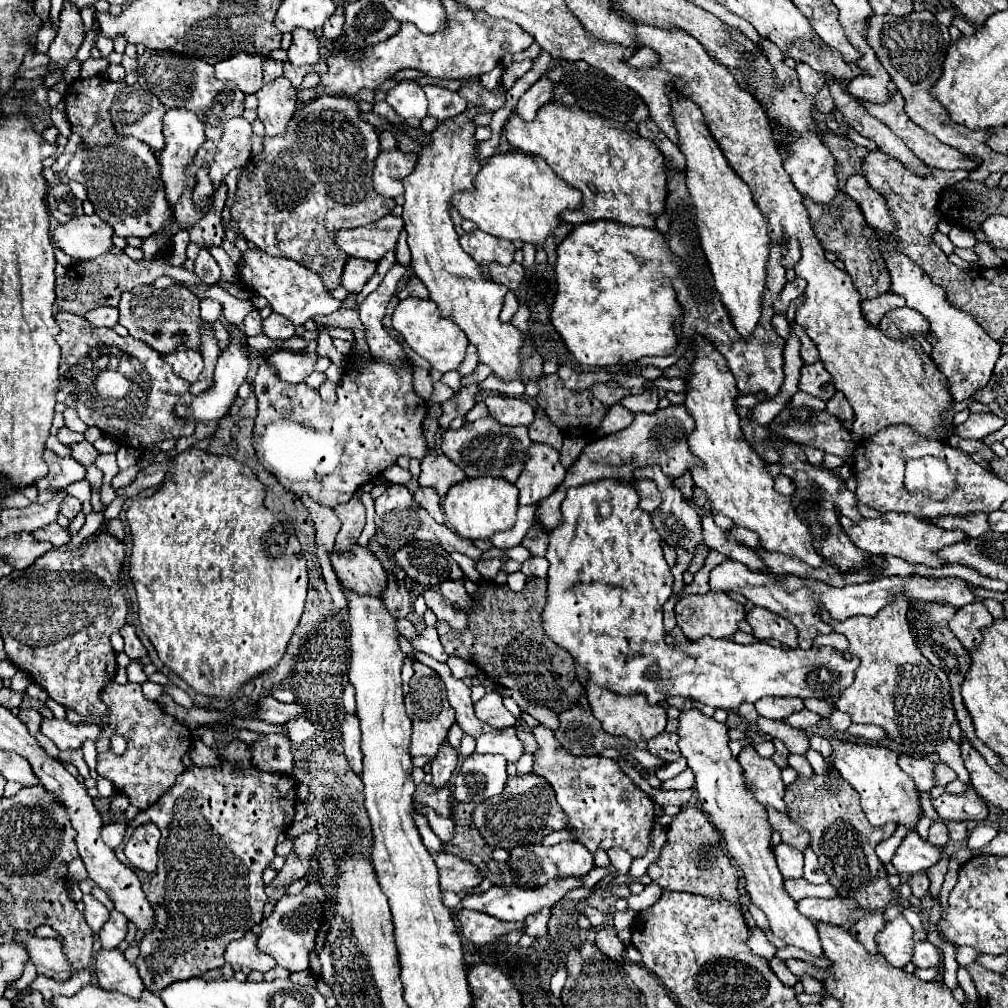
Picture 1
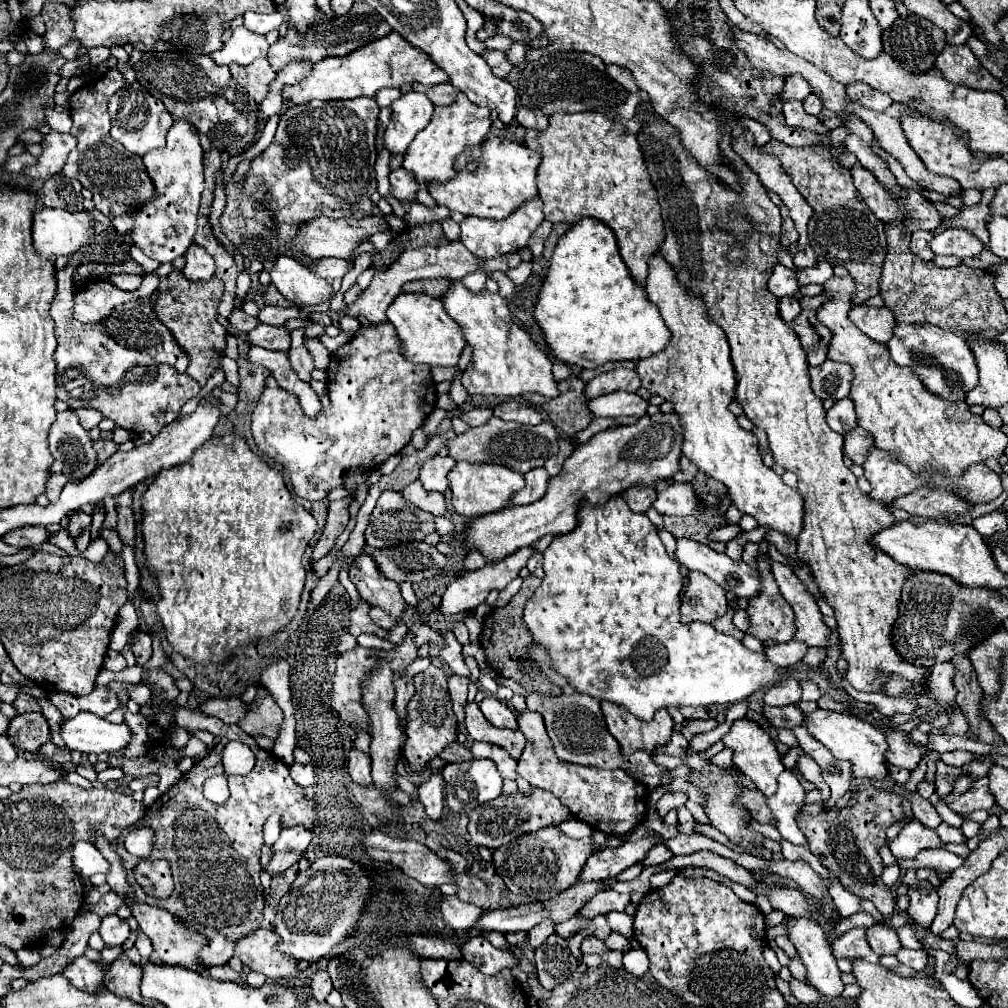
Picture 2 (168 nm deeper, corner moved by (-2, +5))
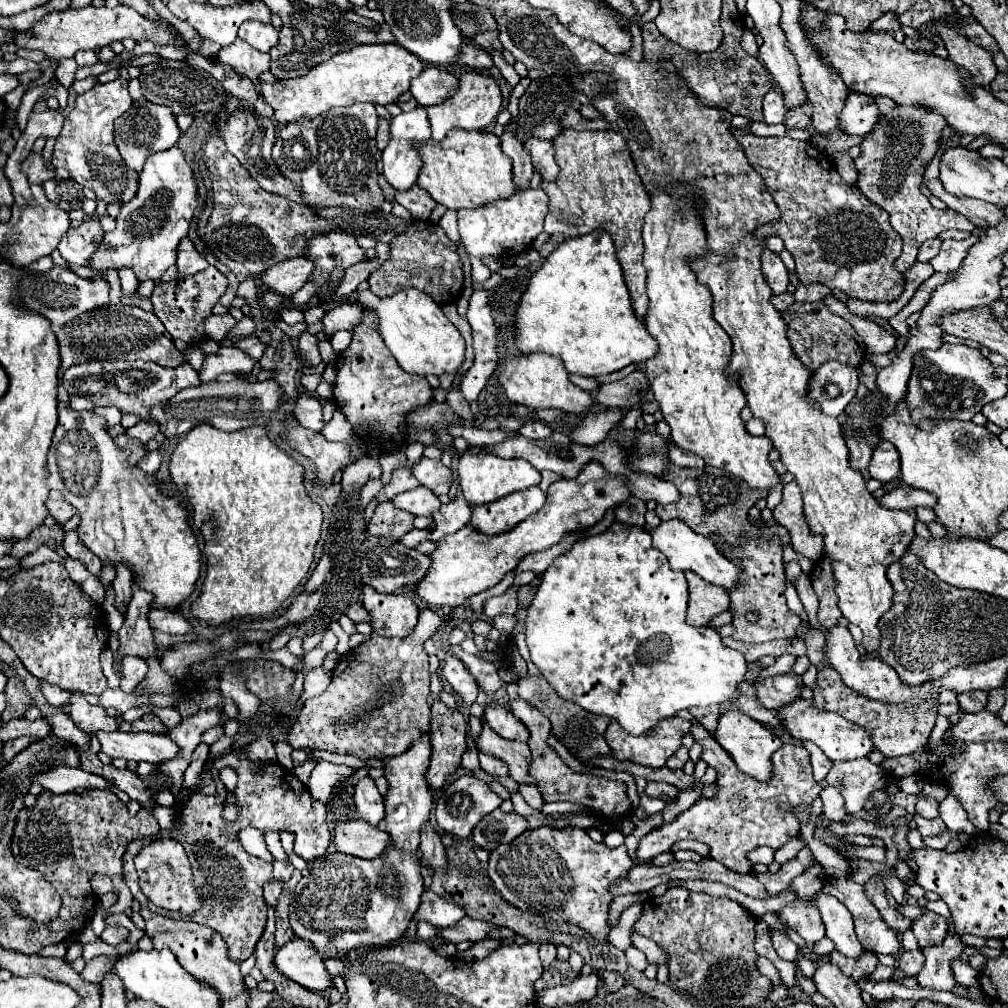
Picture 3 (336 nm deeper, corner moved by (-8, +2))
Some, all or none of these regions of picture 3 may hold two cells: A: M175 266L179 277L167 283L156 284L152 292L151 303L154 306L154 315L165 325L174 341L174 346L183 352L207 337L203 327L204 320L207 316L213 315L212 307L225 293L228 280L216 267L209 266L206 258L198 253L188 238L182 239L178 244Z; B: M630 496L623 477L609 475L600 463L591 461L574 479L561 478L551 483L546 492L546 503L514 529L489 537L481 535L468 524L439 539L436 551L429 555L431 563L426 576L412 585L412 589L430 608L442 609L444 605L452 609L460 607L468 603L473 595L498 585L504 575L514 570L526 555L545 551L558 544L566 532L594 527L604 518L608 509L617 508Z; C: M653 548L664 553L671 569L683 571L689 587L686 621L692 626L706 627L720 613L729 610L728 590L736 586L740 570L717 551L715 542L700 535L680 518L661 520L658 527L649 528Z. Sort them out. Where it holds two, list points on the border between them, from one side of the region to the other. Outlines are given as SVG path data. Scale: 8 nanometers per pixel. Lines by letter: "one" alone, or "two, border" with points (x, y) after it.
A: two, border (208, 266), (194, 274), (179, 276)
B: one
C: two, border (684, 572), (687, 569), (693, 570), (708, 582), (717, 584), (727, 590)

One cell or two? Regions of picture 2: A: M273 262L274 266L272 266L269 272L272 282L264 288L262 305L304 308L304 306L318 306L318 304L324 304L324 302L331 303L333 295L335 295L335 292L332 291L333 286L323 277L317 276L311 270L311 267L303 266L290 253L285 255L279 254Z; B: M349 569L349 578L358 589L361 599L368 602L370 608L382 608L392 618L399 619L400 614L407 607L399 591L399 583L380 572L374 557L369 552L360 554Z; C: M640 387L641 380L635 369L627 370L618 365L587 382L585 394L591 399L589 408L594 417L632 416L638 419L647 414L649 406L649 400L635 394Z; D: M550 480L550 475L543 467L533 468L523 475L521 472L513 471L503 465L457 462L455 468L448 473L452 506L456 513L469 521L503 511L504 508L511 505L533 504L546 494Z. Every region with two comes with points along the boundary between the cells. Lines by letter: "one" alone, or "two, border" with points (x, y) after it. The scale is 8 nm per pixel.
A: two, border (271, 282), (286, 299), (293, 301), (298, 306)
B: one
C: two, border (634, 393), (632, 391), (616, 390), (591, 399)
D: two, border (523, 475), (524, 485), (511, 498), (511, 504)

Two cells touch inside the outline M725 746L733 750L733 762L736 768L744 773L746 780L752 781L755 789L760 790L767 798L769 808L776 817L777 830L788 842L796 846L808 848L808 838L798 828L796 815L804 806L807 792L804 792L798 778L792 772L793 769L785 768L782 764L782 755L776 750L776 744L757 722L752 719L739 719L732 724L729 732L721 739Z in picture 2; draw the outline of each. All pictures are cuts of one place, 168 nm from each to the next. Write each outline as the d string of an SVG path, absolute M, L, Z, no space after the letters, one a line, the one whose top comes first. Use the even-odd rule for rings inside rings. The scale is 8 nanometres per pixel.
M739 719L732 724L729 732L721 739L725 746L733 750L733 762L736 768L744 773L746 780L752 781L755 789L760 790L767 799L773 796L778 788L780 774L785 772L782 755L776 750L776 744L757 722L752 719Z
M785 768L780 774L777 791L767 799L769 808L776 817L777 830L788 842L796 846L808 848L808 838L798 828L796 815L804 806L807 792L804 792L798 778L792 772L793 769Z

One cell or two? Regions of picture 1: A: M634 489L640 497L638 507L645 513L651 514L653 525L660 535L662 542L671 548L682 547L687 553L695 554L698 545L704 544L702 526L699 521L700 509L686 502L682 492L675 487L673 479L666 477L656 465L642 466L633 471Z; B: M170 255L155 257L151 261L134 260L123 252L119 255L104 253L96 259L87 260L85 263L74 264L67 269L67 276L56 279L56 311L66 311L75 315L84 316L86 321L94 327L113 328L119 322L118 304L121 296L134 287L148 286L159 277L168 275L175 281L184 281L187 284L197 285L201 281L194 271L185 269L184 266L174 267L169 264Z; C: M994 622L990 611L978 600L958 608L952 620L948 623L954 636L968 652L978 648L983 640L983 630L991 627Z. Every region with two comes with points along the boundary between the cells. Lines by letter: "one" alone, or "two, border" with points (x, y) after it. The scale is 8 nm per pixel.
A: two, border (634, 479), (651, 479), (660, 493), (660, 503), (651, 514)
B: two, border (116, 307), (102, 305), (88, 310), (83, 315)
C: one

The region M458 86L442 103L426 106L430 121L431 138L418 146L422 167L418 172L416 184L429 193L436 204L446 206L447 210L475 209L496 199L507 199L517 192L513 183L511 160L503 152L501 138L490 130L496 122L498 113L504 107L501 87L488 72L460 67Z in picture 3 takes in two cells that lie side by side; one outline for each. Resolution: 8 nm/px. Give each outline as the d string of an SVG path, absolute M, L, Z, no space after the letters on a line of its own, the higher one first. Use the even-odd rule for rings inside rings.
M460 67L458 86L442 103L426 106L426 114L430 121L431 139L442 141L452 129L487 130L492 129L498 113L504 107L501 87L488 72Z
M452 129L444 136L442 141L433 141L431 138L418 146L418 154L421 155L422 167L418 172L416 184L429 193L430 198L436 204L446 206L447 210L475 209L496 199L507 199L517 192L513 183L511 160L503 152L501 138L496 137L490 130L465 130Z

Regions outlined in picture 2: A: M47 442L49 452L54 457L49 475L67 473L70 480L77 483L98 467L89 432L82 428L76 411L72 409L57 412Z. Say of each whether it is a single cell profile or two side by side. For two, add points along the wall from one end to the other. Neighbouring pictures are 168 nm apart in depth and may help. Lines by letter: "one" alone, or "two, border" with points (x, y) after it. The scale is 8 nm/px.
A: one

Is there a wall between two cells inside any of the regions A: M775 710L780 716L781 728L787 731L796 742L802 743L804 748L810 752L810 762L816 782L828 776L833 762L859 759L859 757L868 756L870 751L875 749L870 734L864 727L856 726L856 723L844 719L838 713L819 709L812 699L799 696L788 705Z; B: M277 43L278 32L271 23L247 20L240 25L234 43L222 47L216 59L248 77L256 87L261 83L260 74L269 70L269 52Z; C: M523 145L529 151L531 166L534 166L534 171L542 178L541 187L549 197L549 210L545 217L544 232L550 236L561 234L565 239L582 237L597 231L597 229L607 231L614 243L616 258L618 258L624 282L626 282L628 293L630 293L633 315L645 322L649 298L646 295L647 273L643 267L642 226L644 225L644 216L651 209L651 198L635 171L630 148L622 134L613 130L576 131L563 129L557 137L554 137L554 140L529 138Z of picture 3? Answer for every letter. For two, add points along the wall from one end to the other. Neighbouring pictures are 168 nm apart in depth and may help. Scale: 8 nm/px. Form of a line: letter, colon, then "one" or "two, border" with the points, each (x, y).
A: two, border (802, 743), (804, 741), (813, 742), (832, 762)
B: two, border (237, 35), (257, 50), (268, 53)
C: two, border (553, 140), (552, 145), (557, 159), (558, 173), (554, 180), (542, 182)

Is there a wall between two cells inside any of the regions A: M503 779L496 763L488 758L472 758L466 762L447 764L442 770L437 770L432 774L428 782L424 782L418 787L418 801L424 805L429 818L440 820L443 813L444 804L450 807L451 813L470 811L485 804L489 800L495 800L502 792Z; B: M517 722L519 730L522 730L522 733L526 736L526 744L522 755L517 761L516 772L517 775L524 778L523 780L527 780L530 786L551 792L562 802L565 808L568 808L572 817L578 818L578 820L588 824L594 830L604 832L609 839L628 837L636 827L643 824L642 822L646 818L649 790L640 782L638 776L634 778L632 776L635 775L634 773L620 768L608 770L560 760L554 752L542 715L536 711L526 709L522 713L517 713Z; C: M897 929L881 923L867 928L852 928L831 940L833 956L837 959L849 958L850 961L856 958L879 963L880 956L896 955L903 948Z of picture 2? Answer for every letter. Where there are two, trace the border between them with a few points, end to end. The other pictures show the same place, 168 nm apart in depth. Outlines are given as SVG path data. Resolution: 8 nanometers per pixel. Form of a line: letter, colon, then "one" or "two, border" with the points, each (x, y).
A: two, border (442, 770), (444, 786), (445, 802)
B: one
C: two, border (866, 928), (866, 941), (879, 956)

